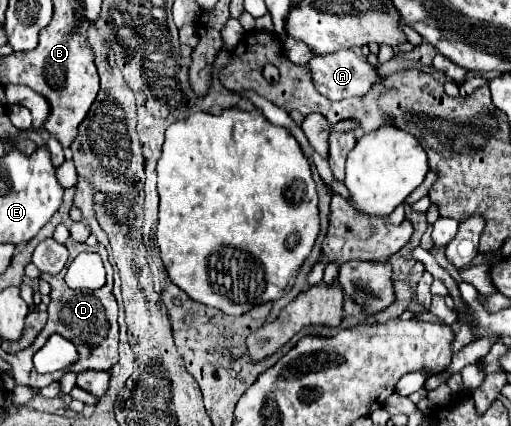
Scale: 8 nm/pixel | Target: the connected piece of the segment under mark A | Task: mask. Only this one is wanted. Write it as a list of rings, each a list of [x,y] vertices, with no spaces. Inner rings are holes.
[[[341,48],[325,56],[313,56],[309,60],[309,68],[313,84],[329,100],[365,96],[383,80],[375,66],[349,48]],[[319,58],[325,58],[325,62],[319,62]]]

